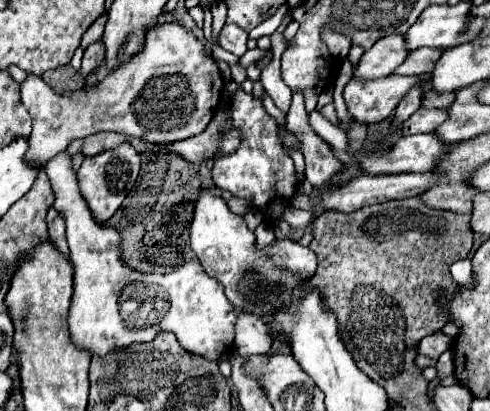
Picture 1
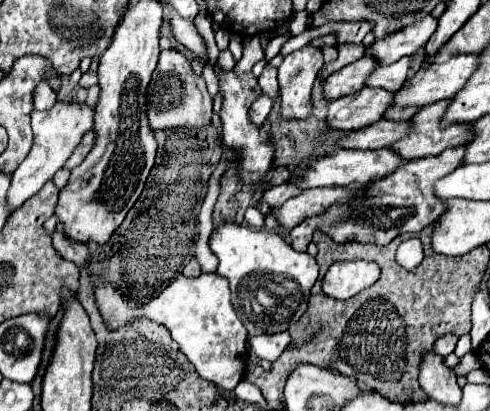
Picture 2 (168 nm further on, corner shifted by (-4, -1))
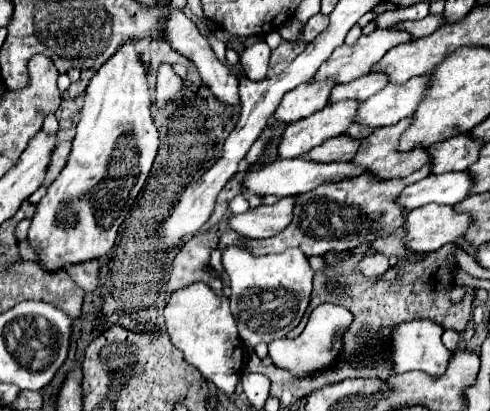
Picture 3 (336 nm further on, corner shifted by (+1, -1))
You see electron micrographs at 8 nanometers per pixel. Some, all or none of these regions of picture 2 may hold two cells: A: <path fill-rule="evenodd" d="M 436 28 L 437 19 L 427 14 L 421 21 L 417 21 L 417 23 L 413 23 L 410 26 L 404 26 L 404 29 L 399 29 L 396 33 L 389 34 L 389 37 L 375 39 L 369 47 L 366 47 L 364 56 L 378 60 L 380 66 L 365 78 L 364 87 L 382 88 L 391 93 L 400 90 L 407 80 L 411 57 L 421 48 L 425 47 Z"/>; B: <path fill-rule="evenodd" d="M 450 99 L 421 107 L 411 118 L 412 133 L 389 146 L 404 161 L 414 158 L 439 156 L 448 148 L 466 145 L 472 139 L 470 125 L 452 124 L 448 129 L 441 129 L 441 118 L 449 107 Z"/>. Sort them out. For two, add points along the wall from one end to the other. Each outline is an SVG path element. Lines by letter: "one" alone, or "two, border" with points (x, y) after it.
A: two, border (410, 57), (404, 55), (390, 64), (380, 65)
B: one

